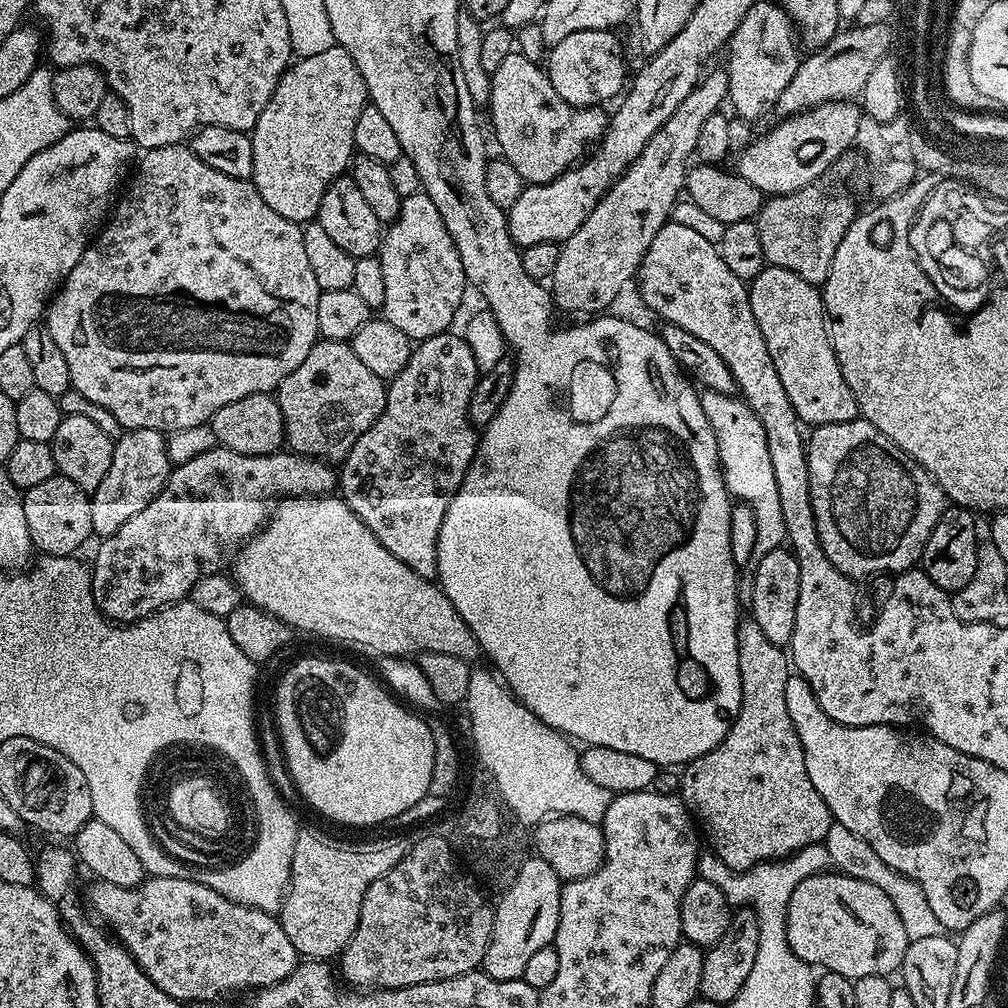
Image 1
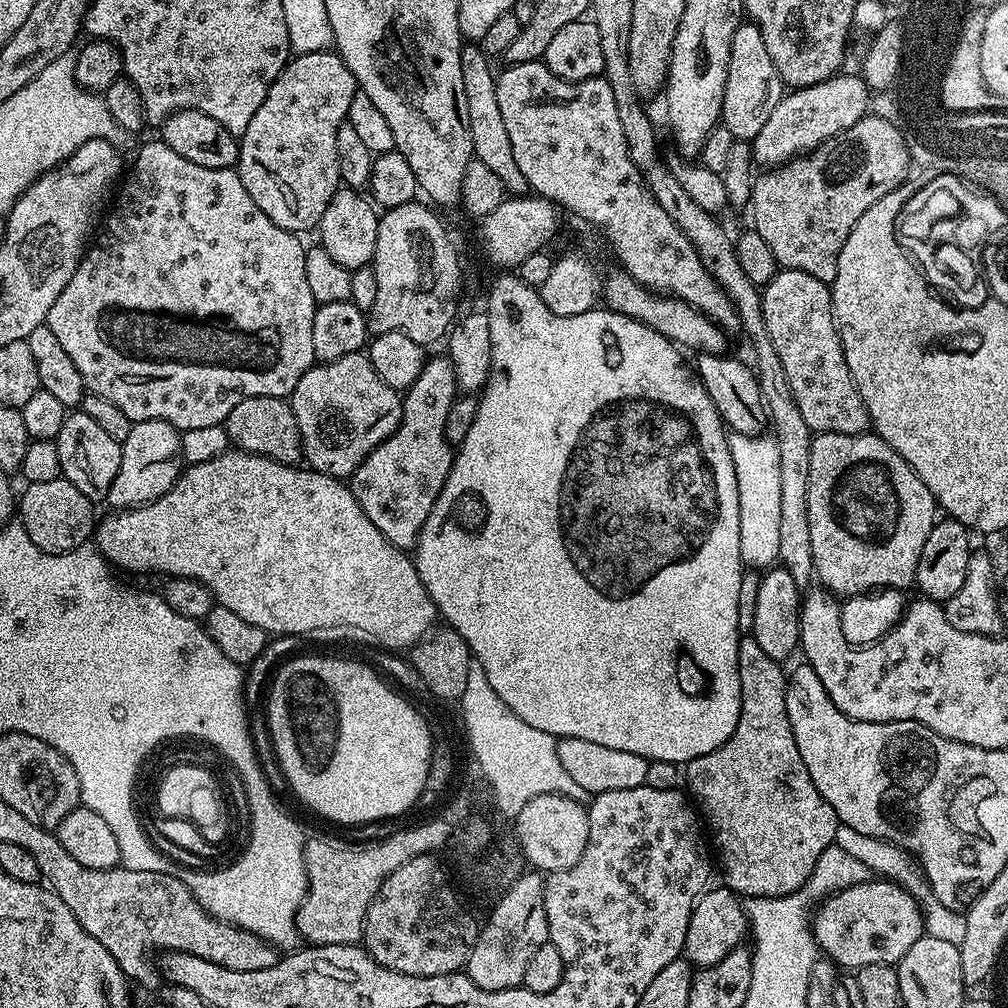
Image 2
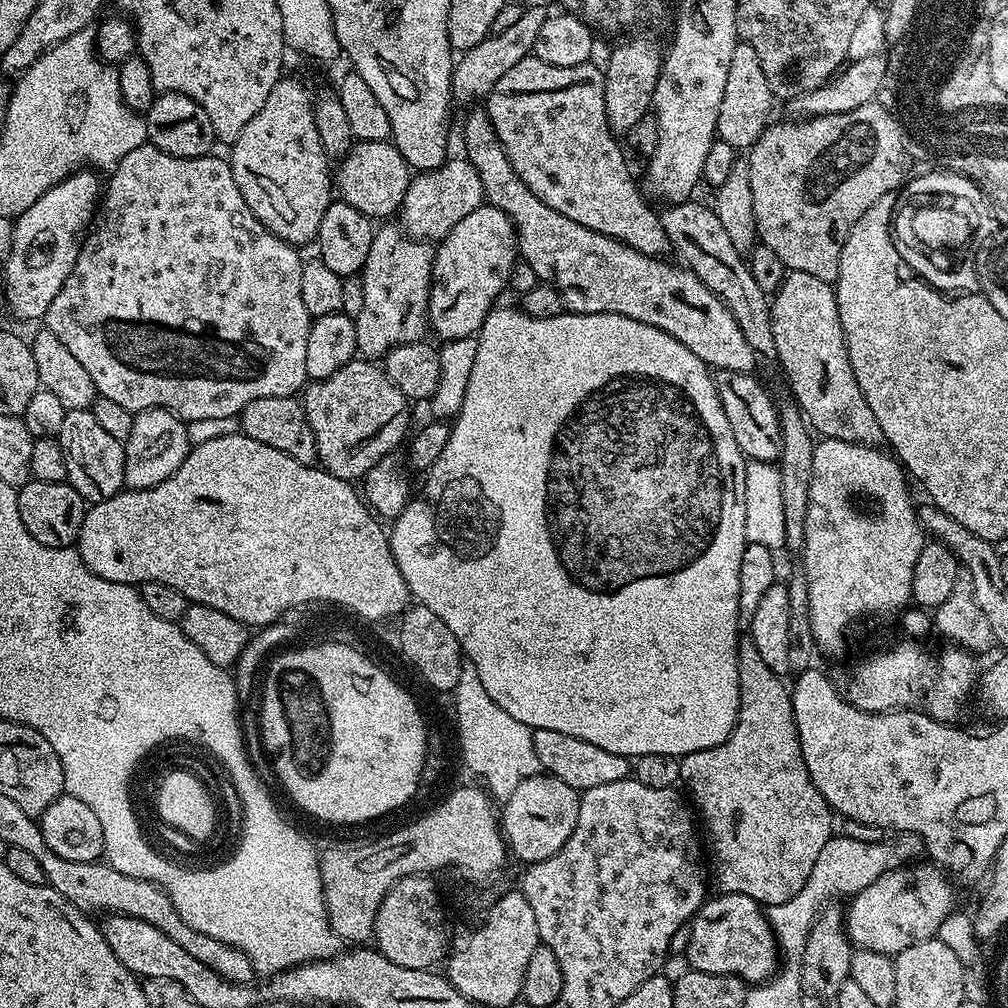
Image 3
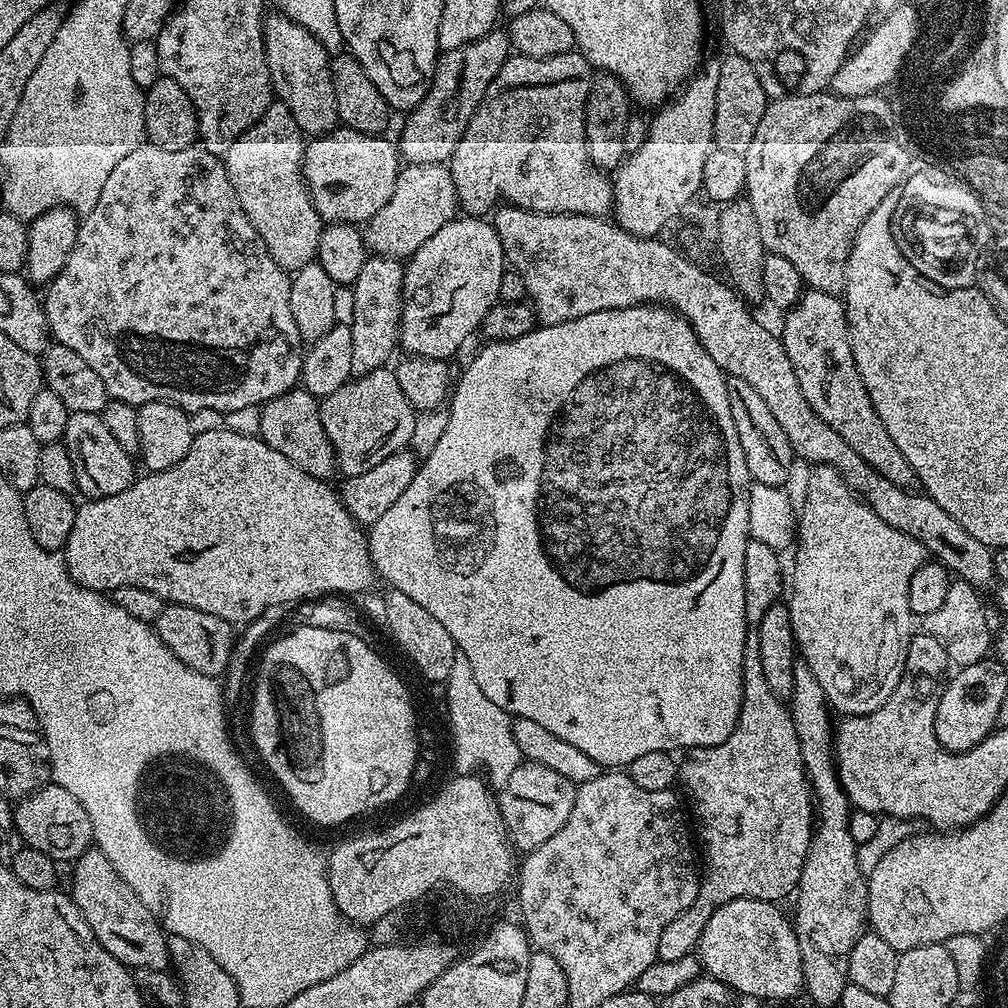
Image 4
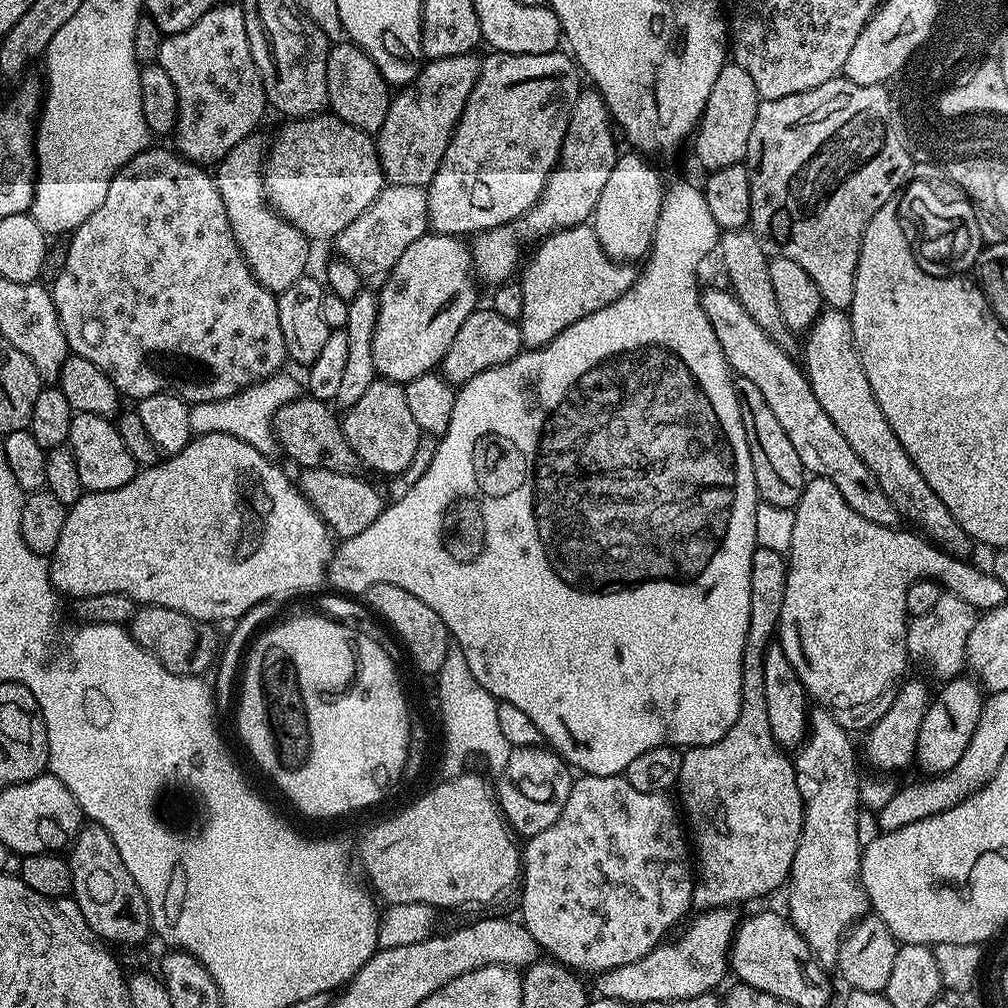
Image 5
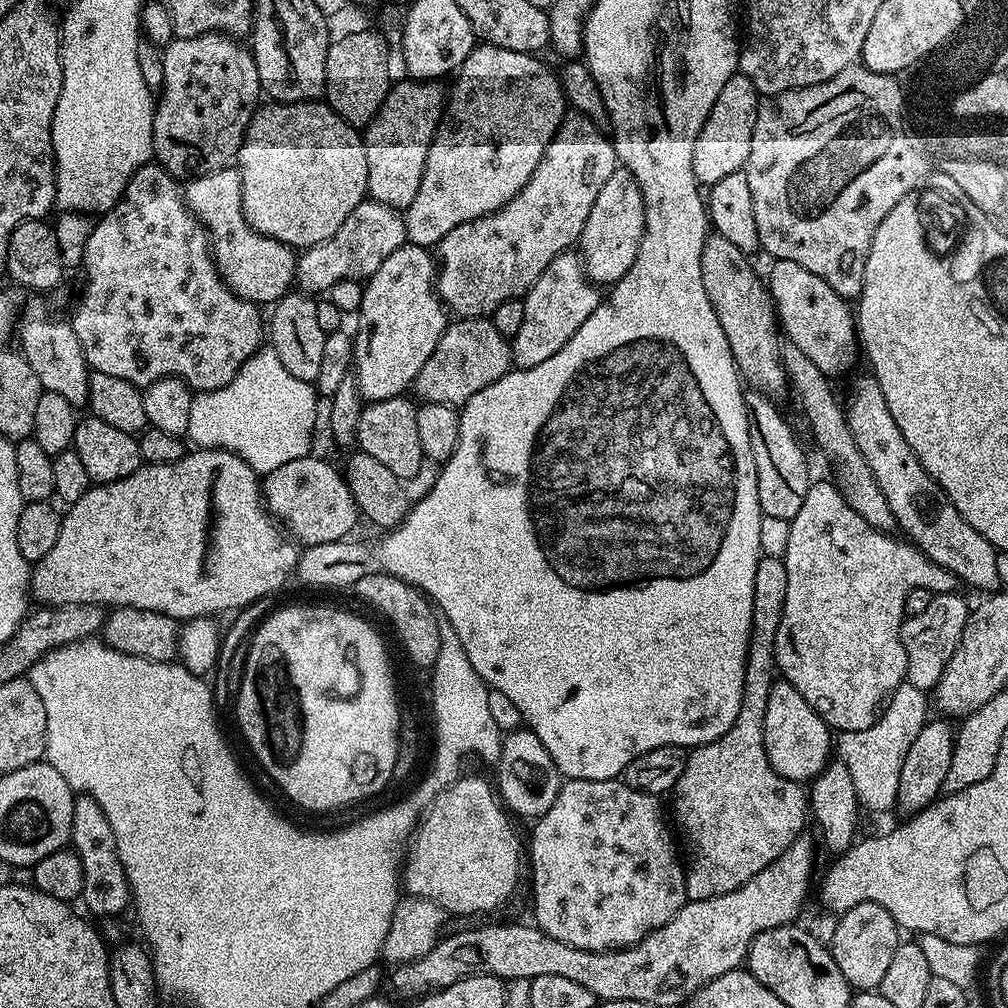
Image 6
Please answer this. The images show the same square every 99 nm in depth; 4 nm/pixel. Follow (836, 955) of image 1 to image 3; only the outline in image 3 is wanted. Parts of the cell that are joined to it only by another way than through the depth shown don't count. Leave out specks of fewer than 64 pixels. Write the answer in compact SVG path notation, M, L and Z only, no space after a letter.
M920 862L882 874L878 882L851 897L849 904L852 905L846 908L849 940L856 948L895 957L896 953L906 950L906 946L933 939L944 919L954 910L952 887L953 881L931 862Z

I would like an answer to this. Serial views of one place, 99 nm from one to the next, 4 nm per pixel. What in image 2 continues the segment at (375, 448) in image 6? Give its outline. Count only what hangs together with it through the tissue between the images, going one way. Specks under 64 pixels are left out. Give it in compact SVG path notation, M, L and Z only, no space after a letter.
M363 351L346 354L346 358L338 358L329 364L315 363L302 378L298 378L298 386L294 386L290 403L294 410L294 418L298 418L298 430L304 447L304 460L307 467L314 472L327 476L350 478L358 470L360 463L370 455L394 430L398 430L404 405L401 393L395 392L382 378L378 378L378 370L369 362Z

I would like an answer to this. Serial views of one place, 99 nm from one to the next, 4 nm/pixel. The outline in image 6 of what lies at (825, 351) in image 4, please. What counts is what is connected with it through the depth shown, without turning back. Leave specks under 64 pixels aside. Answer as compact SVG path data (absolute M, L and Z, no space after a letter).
M871 374L858 377L843 407L850 434L854 434L854 442L858 450L862 450L862 458L866 458L866 466L870 466L882 494L886 494L886 502L890 502L897 529L938 566L950 570L961 585L981 588L984 594L995 593L1000 588L996 561L998 549L982 538L982 534L962 518L962 514L958 514L954 502L950 502L948 495L930 478L930 474L926 474L922 462L918 462L914 450L910 450L906 438L902 438L902 430L898 430L890 406L886 406L886 398L876 377Z

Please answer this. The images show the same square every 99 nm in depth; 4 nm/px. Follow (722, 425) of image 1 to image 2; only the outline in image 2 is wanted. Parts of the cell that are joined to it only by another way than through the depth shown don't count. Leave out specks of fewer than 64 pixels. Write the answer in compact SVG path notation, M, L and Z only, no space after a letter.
M732 432L728 437L728 445L734 458L734 474L738 478L740 563L752 570L764 570L780 559L778 525L781 488L776 437L771 434Z

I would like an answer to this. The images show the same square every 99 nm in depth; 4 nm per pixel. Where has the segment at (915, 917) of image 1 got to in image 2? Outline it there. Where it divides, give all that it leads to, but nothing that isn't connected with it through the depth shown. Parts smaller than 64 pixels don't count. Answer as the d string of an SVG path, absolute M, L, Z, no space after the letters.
M841 824L839 830L836 831L835 843L842 850L846 850L846 854L851 854L857 862L862 862L862 866L866 866L869 873L890 880L893 884L909 892L920 905L920 913L924 915L924 931L927 935L942 938L942 942L950 942L957 946L962 942L962 938L966 938L965 913L950 910L946 906L942 906L942 902L938 902L938 898L932 893L924 867L912 853L907 852L904 848L899 848L896 844L886 842L882 838L870 838L870 834L861 834L858 830L850 830L850 826L845 824Z

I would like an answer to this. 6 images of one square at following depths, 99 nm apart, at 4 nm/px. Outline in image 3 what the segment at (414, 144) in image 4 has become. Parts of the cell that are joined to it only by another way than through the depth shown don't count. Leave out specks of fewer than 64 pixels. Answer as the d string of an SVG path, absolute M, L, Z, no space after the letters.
M529 7L522 14L522 18L514 22L514 26L488 36L482 42L478 42L478 46L462 53L452 69L453 101L457 105L472 106L488 97L494 86L498 86L498 78L502 78L502 74L507 74L513 66L518 66L518 62L533 55L538 30L542 30L542 24L546 22L548 15L550 15L549 9Z

